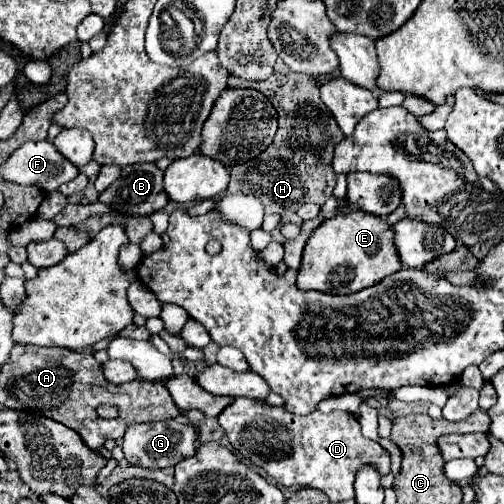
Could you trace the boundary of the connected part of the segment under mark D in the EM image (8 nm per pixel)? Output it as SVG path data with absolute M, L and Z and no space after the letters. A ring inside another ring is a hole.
M235 399L219 417L219 425L229 437L231 447L245 457L253 467L263 469L271 479L275 479L283 487L299 485L299 487L315 487L321 489L331 501L347 501L353 499L353 481L361 465L371 463L379 469L381 475L389 473L389 455L377 441L363 437L361 427L353 413L333 411L329 415L321 411L313 411L311 415L297 417L287 413L283 407L271 407L265 401L257 399Z

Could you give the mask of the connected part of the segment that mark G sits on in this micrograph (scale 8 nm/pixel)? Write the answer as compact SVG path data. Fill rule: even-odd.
M179 419L171 421L159 421L159 423L141 423L141 425L131 425L125 431L123 437L123 453L129 465L141 465L141 467L175 467L179 459L191 457L195 453L199 439L199 431Z

